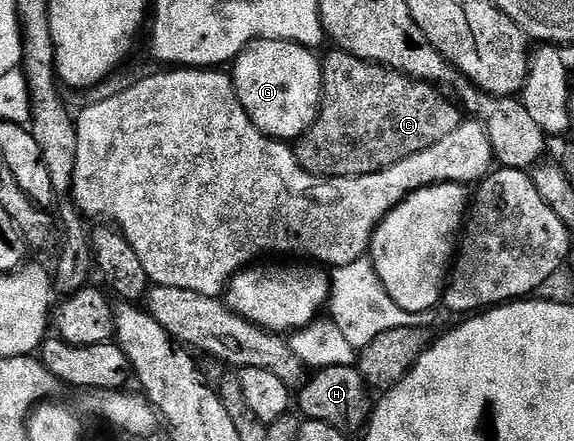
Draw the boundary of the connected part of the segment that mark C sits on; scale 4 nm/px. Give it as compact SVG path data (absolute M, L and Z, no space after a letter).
M333 52L321 58L322 106L318 109L318 118L292 145L304 171L317 177L372 175L392 167L392 163L400 163L400 159L408 159L408 155L416 155L416 151L424 151L424 147L432 147L432 143L438 143L462 124L464 117L459 106L441 88L427 81L415 81L387 65L373 65L371 61L361 61L351 53Z

